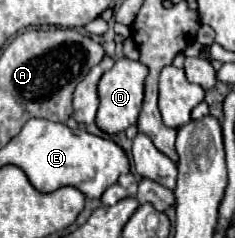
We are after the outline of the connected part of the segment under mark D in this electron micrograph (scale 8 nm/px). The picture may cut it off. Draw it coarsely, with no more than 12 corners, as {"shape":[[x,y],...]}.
{"shape":[[117,59],[99,81],[97,127],[137,123],[147,67]]}

